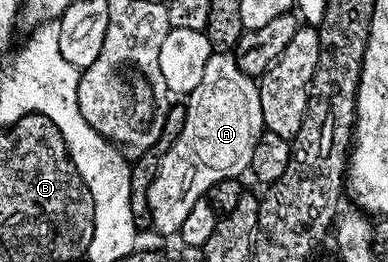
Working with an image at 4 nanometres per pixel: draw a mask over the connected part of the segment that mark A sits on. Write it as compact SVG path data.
M212 52L209 63L205 63L201 83L186 94L185 104L185 123L175 142L162 150L157 175L147 196L151 229L171 235L178 234L193 203L206 198L213 183L226 177L238 178L239 172L250 166L253 147L257 147L257 139L265 131L256 78L240 71L234 52Z

